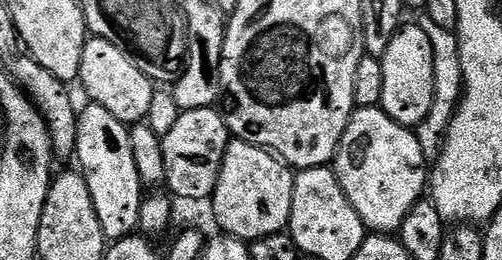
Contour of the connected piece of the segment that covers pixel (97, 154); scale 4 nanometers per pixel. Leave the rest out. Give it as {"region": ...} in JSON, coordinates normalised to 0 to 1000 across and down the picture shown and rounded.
{"region":[[[185,392],[173,396],[173,415],[167,412],[155,435],[155,496],[151,500],[151,619],[153,642],[163,665],[163,681],[175,700],[175,746],[183,746],[183,792],[191,792],[191,838],[199,838],[199,869],[207,885],[213,927],[243,923],[249,908],[261,904],[275,877],[275,842],[279,838],[279,792],[287,765],[287,727],[283,688],[271,654],[271,608],[263,592],[263,546],[259,542],[259,492],[249,477],[241,477],[229,446],[215,438],[215,423],[207,423],[207,408]]]}

